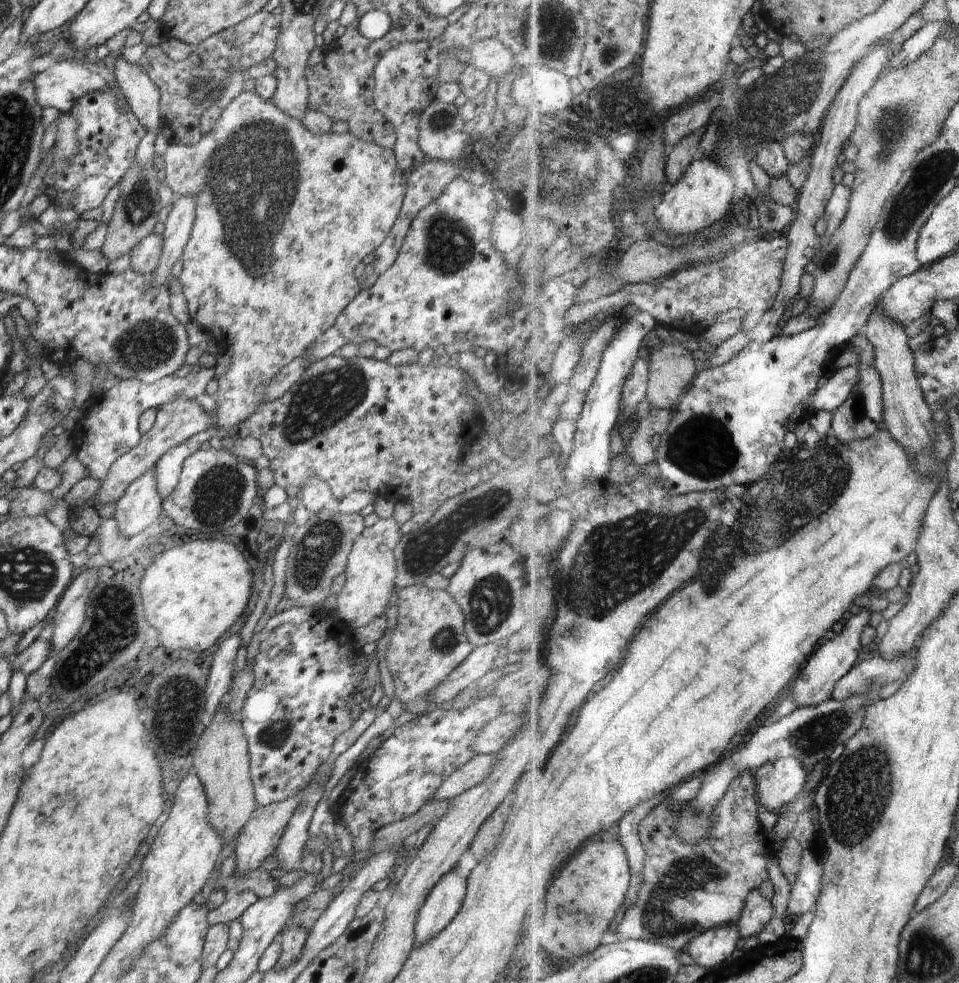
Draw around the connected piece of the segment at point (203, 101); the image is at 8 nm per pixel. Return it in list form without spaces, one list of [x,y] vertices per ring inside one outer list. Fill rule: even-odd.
[[[266,10],[257,12],[242,22],[213,34],[195,45],[190,55],[181,61],[173,61],[159,45],[148,47],[138,64],[145,70],[150,80],[161,94],[161,124],[164,136],[170,143],[191,147],[202,137],[201,116],[213,104],[214,97],[231,81],[231,76],[239,67],[248,70],[252,65],[272,57],[279,35],[280,18]]]

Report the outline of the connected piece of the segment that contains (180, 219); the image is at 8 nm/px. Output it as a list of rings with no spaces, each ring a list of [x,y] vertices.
[[[179,195],[170,206],[165,222],[163,249],[158,268],[152,273],[152,285],[168,284],[172,266],[183,255],[195,221],[197,202],[194,195]]]

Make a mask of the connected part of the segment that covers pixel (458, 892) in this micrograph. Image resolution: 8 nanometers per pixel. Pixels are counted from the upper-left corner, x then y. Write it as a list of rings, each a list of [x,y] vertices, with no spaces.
[[[456,868],[443,874],[418,911],[415,942],[435,937],[458,914],[467,891],[467,879]]]

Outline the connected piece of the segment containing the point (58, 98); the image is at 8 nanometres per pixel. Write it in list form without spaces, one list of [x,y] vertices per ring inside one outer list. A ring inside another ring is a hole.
[[[61,61],[38,73],[33,78],[36,102],[43,108],[54,107],[61,112],[69,112],[74,106],[75,99],[92,91],[108,90],[107,82],[99,75],[94,74],[80,61]]]

